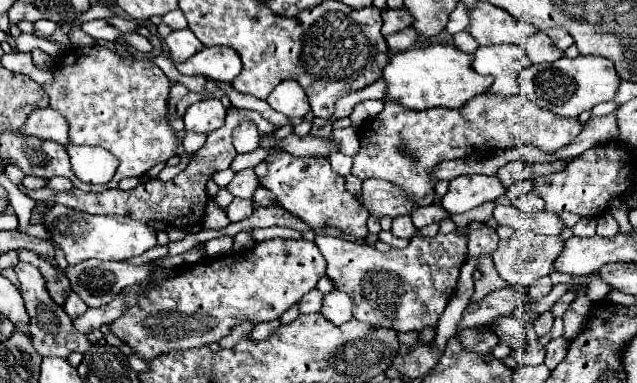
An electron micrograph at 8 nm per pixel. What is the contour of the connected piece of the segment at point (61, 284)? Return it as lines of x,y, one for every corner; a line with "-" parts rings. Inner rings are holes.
20,251
20,261
26,261
26,263
32,263
34,267
38,267
38,271
42,273
42,277
46,281
46,289
48,289
52,301
58,305
64,305
64,301
70,293
70,281
66,281
64,271
58,269
56,265
52,265
42,255
36,255
32,251

